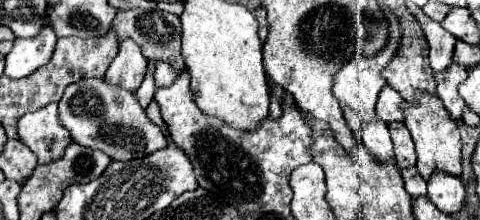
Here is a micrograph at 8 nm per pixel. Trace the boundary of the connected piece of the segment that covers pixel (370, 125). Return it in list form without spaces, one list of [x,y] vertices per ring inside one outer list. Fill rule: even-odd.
[[[390,33],[388,35],[388,45],[384,49],[380,49],[380,53],[368,57],[366,53],[362,55],[354,55],[352,61],[348,61],[336,75],[334,75],[334,85],[332,85],[332,93],[340,103],[340,109],[344,113],[344,119],[348,121],[350,129],[354,135],[358,135],[370,149],[370,153],[374,153],[380,161],[386,161],[388,157],[394,155],[392,151],[392,141],[390,141],[390,133],[388,133],[388,125],[384,121],[380,121],[374,113],[374,105],[378,99],[380,89],[386,85],[386,79],[382,77],[382,69],[384,65],[394,57],[396,47],[400,43],[400,33]]]

